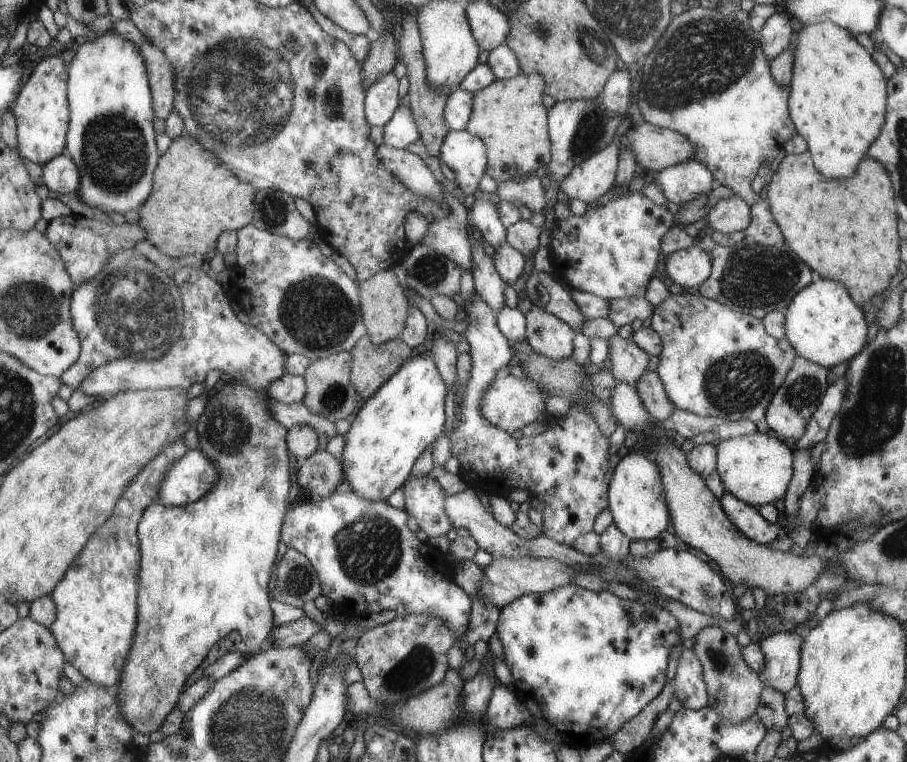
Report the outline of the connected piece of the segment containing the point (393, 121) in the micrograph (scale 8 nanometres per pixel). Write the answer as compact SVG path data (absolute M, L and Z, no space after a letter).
M399 103L397 110L384 125L384 144L391 148L405 149L419 140L419 130L409 106Z

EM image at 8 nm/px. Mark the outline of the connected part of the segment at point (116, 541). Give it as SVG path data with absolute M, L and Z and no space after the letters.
M182 437L145 466L145 470L125 490L113 517L93 534L88 546L51 595L58 611L51 631L61 651L85 679L97 684L116 688L135 646L142 562L139 524L145 510L161 498L159 492L167 472L187 450Z

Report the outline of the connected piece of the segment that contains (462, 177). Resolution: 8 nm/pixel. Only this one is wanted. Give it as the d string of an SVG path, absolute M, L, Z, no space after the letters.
M448 130L438 158L453 171L454 182L463 195L470 198L487 165L487 148L483 140L465 130Z

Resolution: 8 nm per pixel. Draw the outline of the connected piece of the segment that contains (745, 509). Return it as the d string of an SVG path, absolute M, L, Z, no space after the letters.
M727 492L719 500L724 514L728 516L733 527L748 539L751 539L752 542L765 545L771 544L775 538L779 538L781 528L777 524L765 522L759 516L757 508L749 506L748 503L740 502L739 499L735 499Z

